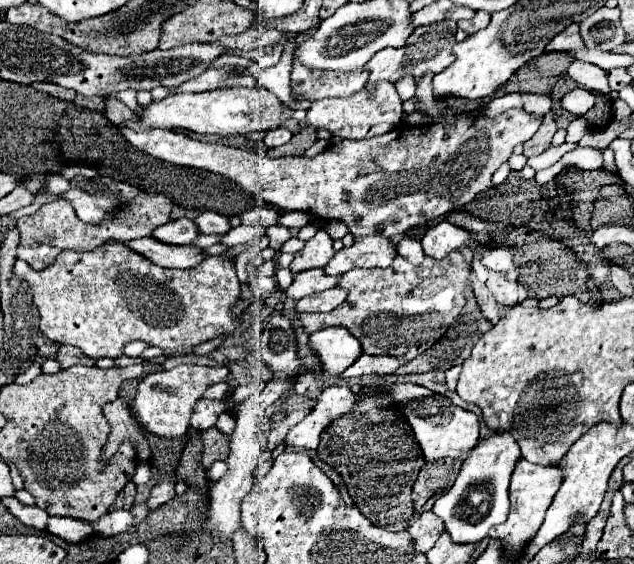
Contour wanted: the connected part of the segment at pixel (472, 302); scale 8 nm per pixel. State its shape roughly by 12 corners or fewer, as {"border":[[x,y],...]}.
{"border":[[472,286],[460,316],[442,340],[396,374],[448,370],[470,356],[494,324],[484,318]]}

